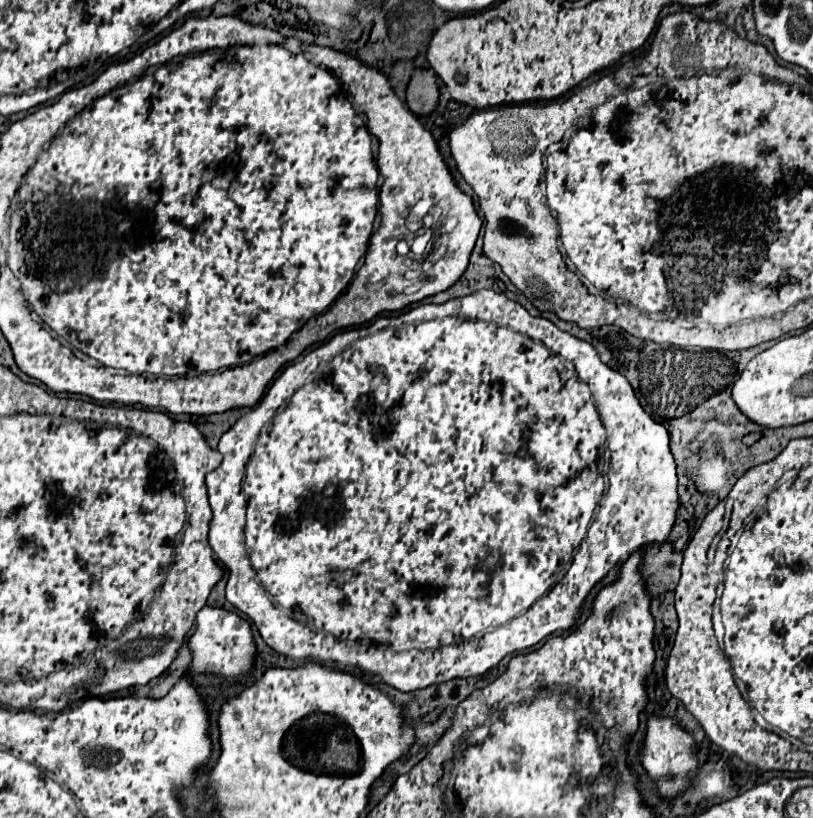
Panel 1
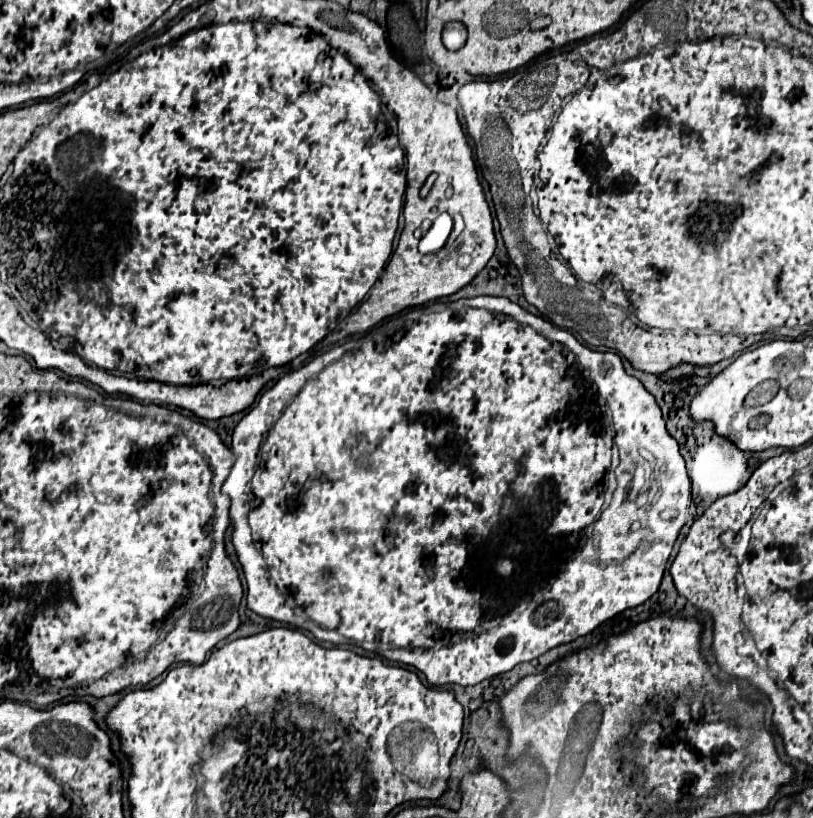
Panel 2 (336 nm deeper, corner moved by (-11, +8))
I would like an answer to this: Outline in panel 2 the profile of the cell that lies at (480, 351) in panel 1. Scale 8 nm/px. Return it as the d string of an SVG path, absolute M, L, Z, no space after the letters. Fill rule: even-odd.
M478 296L478 298L468 298L468 300L458 300L458 302L450 302L450 304L446 304L446 306L442 306L442 308L440 308L440 310L436 310L436 312L434 312L434 310L428 310L428 308L426 308L426 310L424 310L424 308L414 308L414 310L408 310L408 312L402 312L402 314L398 314L398 316L394 316L394 318L390 318L390 320L386 320L386 322L382 322L382 324L378 324L378 326L374 326L374 330L368 330L368 332L364 332L364 334L362 334L362 336L358 336L358 338L352 338L352 340L350 340L350 342L344 342L344 344L340 344L340 345L335 345L335 346L333 346L333 347L332 347L332 348L331 348L331 349L330 349L330 350L328 350L328 351L326 351L326 352L323 352L323 353L320 353L320 354L318 354L318 355L317 355L317 356L316 356L316 357L315 357L315 356L314 356L314 358L312 358L312 359L311 359L311 360L310 360L310 361L309 361L309 362L308 362L308 363L306 363L306 364L305 364L305 365L304 365L304 366L302 366L302 367L301 367L301 368L300 368L300 370L296 370L296 372L290 372L290 374L286 374L286 376L284 376L284 378L280 378L280 380L278 380L278 382L276 382L276 384L274 384L274 386L272 386L272 388L270 388L270 390L266 390L266 392L264 392L264 394L262 394L262 396L260 396L260 400L258 400L258 402L256 402L256 404L254 404L254 406L252 406L252 408L250 408L250 412L248 412L248 414L246 414L246 416L244 416L244 418L242 418L242 420L240 420L240 424L238 424L238 426L236 426L236 428L234 428L234 434L232 434L232 446L230 446L230 450L232 450L232 452L234 452L234 456L236 456L236 462L234 462L234 466L232 466L232 472L230 472L230 476L228 476L228 478L226 478L226 482L224 482L224 484L222 484L222 492L224 492L224 494L228 494L228 496L230 496L230 500L232 500L232 506L230 506L230 518L232 518L232 524L234 524L234 532L232 532L232 542L234 542L234 548L236 548L236 554L238 554L238 558L240 558L240 564L242 564L242 570L244 570L244 576L246 576L246 582L248 582L248 608L250 608L250 610L252 610L252 612L256 612L256 614L260 614L260 616L264 616L264 618L270 618L270 620L278 620L278 622L288 622L288 624L290 624L290 626L294 626L294 628L300 628L300 630L308 630L308 632L312 632L312 635L313 635L313 636L314 636L314 638L315 638L315 639L316 639L316 640L317 640L317 641L320 641L320 642L332 642L332 644L352 644L352 645L356 645L356 646L359 646L359 647L361 647L361 648L364 648L364 649L365 649L365 650L367 650L367 651L371 651L371 644L374 644L374 646L375 646L375 648L374 648L374 652L375 652L375 653L380 653L380 652L379 652L379 651L380 651L380 650L381 650L381 649L382 649L382 648L383 648L383 649L384 649L384 648L386 648L386 650L384 650L384 656L386 656L386 658L388 658L388 660L394 660L394 662L400 662L400 664L406 664L406 666L414 666L414 668L416 668L416 670L420 670L420 672L422 672L422 674L424 674L424 676L426 676L426 680L428 680L428 682L430 682L430 684L432 684L432 686L446 686L446 684L460 684L460 686L474 686L474 684L478 684L478 682L482 682L482 680L488 680L488 678L494 678L494 676L498 676L498 674L504 674L504 672L508 672L508 670L512 670L512 668L514 668L514 666L516 666L516 664L520 664L520 662L530 662L530 660L534 660L534 658L538 658L538 656L542 656L542 654L544 654L544 652L548 652L548 650L550 650L550 648L554 648L554 646L560 646L560 644L566 644L566 642L572 642L572 640L576 640L576 638L580 638L580 636L586 636L586 634L590 634L590 632L592 632L592 630L594 630L594 628L596 628L596 626L600 626L600 624L602 624L602 622L606 622L606 620L610 620L610 618L612 618L612 616L616 616L616 614L620 614L620 612L624 612L624 610L626 610L626 608L636 608L636 606L640 606L640 604L642 604L642 602L646 602L646 600L648 600L648 598L650 598L650 596L652 596L652 594L654 594L654 592L656 592L656 590L658 590L658 586L660 586L660 580L662 580L662 574L664 574L664 568L666 568L666 562L668 562L668 558L670 558L670 552L672 552L672 546L674 546L674 542L676 542L676 538L678 538L678 532L680 532L680 528L682 528L682 526L684 526L684 524L686 524L686 520L688 520L688 506L690 506L690 498L692 498L692 496L690 496L690 478L688 478L688 474L686 474L686 468L684 468L684 458L682 458L682 456L680 456L680 452L678 452L678 442L676 442L676 440L674 440L674 438L672 438L672 436L670 436L670 434L668 434L668 430L666 430L666 422L664 422L664 418L662 418L662 412L660 412L660 408L658 408L658 404L656 404L656 400L654 400L654 396L652 396L652 394L650 394L650 392L648 392L648 390L646 390L646 388L644 388L644 386L642 386L642 382L640 382L640 380L636 380L636 378L634 378L634 376L628 376L628 374L626 374L626 370L624 370L624 368L622 368L622 360L620 360L620 356L618 356L618 354L612 354L612 352L596 352L596 350L590 350L590 348L586 348L586 346L584 346L584 344L580 344L580 342L578 342L578 340L576 340L576 338L574 338L574 336L572 336L572 334L570 334L570 332L568 332L568 330L562 330L562 328L558 328L558 326L554 326L554 324L550 324L550 322L548 322L548 320L542 320L542 318L540 318L540 316L534 316L534 314L530 314L530 312L528 312L528 310L524 310L524 308L520 308L520 306L518 306L518 304L514 304L514 302L510 302L510 300L508 300L508 298L498 298L498 296ZM534 328L536 328L536 330L534 330ZM538 332L540 332L540 334L542 334L542 336L540 336L540 334L538 334ZM552 340L558 340L558 342L560 342L560 344L556 344L556 342L552 342ZM380 344L384 344L384 352L378 352L378 348L376 348L376 346L380 346ZM564 346L566 346L566 348L564 348ZM568 350L570 350L570 352L568 352ZM572 352L574 352L574 354L576 354L576 356L572 356ZM576 358L578 358L578 360L576 360ZM328 362L332 362L332 364L328 364ZM326 364L328 364L328 366L326 366ZM580 364L582 364L582 366L584 366L584 368L586 368L586 370L588 370L588 372L590 372L590 380L592 380L592 382L594 382L594 384L596 384L596 386L594 386L594 384L592 384L592 382L590 382L590 380L588 380L588 372L584 372L584 368L580 368ZM324 366L326 366L326 368L324 368ZM320 368L324 368L324 370L322 370L322 372L320 372ZM316 372L318 372L318 374L316 374ZM314 374L316 374L316 376L314 376ZM318 376L320 376L320 378L318 378ZM310 378L312 378L312 380L310 380ZM468 380L470 380L470 382L468 382ZM306 382L308 382L308 384L306 384ZM302 386L304 386L304 388L302 388ZM300 388L302 388L302 390L300 390ZM482 388L488 388L488 390L482 390ZM596 388L598 388L598 392L596 392ZM602 396L604 396L604 398L602 398ZM294 398L296 398L296 400L294 400ZM496 400L498 400L498 402L496 402ZM604 400L606 400L606 404L604 404ZM290 402L292 402L292 404L290 404ZM500 402L502 402L502 408L506 408L506 412L502 412L502 408L500 408L500 406L498 406L498 404L500 404ZM286 404L288 404L288 408L286 408ZM608 408L610 408L610 412L612 412L612 414L614 414L614 429L613 429L613 426L612 426L612 414L610 414L610 412L608 412ZM282 410L284 410L284 412L282 412ZM280 412L282 412L282 414L280 414ZM526 414L528 414L528 418L526 418ZM518 416L520 416L520 418L518 418ZM274 422L276 422L276 424L274 424ZM272 424L274 424L274 426L272 426ZM266 432L268 432L268 436L264 436L264 434L266 434ZM615 432L616 432L616 436L615 436ZM262 438L264 438L264 444L262 444ZM614 442L616 442L616 445L615 445L615 443L614 443ZM617 446L618 446L618 448L617 448ZM640 448L644 448L644 450L648 450L648 452L654 452L654 458L656 458L656 464L660 464L660 466L658 466L658 472L656 472L656 478L658 478L658 484L660 484L660 488L658 488L658 498L656 498L656 500L654 500L654 502L652 502L652 504L650 504L650 508L642 508L642 510L640 510L640 508L638 508L638 506L636 506L636 502L632 502L632 500L630 500L630 498L628 498L628 480L632 480L632 478L634 478L634 472L636 472L636 466L638 466L638 464L642 464L642 466L644 466L644 464L646 464L646 460L644 460L644 458L642 458L642 456L640 456ZM258 450L260 450L260 464L258 464ZM619 452L620 452L620 457L619 457ZM610 460L612 460L612 463L611 463L611 467L610 467ZM619 463L620 463L620 464L619 464ZM256 464L258 464L258 466L256 466ZM617 466L618 466L618 468L617 468ZM615 469L616 469L616 476L615 476ZM254 470L256 470L256 476L254 476ZM608 470L609 470L609 471L608 471ZM606 472L607 472L607 473L606 473ZM604 476L606 476L606 477L605 477L605 485L606 485L606 490L605 490L605 492L612 492L612 493L614 493L614 498L612 498L612 502L610 502L610 506L608 506L608 508L606 508L606 510L604 510L604 512L602 512L602 516L600 516L600 520L598 520L598 522L596 522L596 526L594 526L594 536L592 536L592 538L589 538L589 539L588 539L588 528L590 528L590 526L592 526L592 524L594 524L594 520L596 520L596 518L598 518L598 514L600 514L600 508L602 508L602 502L604 502L604 499L605 499L605 492L604 492ZM250 480L252 480L252 484L250 484ZM616 480L618 480L618 488L616 488L616 487L617 487L617 481L616 481ZM248 484L250 484L250 486L248 486ZM390 486L392 486L392 492L390 492ZM250 488L252 488L252 490L250 490ZM615 489L616 489L616 492L614 492L614 491L615 491ZM250 496L252 496L252 500L250 500ZM602 496L604 496L604 498L602 498ZM506 498L508 498L508 504L504 504L504 502L506 502ZM384 500L386 500L386 502L384 502ZM530 500L532 500L532 502L534 502L534 504L536 504L536 508L528 508L528 502L530 502ZM248 508L250 508L250 512L248 512ZM248 526L250 526L250 532L252 532L252 534L250 534L250 532L248 532ZM252 540L256 540L256 548L258 548L258 550L256 550L256 548L254 548L254 542L252 542ZM586 540L587 540L587 542L586 542ZM584 544L585 544L585 545L584 545ZM260 552L262 552L262 556L264 556L264 558L262 558L262 556L260 556ZM264 562L266 562L266 566L268 566L268 570L266 570L266 568L264 568ZM520 562L522 562L522 564L520 564ZM622 562L624 562L624 564L622 564ZM566 564L568 564L568 566L566 566ZM564 568L566 568L566 570L564 570ZM560 572L564 572L564 578L558 578L558 582L554 582L554 584L552 584L552 586L550 586L550 590L544 590L544 596L540 596L540 594L536 594L536 596L532 596L532 588L536 588L536 580L546 580L546 582L548 582L548 580L550 580L550 578L556 578L556 576L558 576L558 574L560 574ZM270 576L272 576L272 578L270 578ZM286 576L290 576L290 578L294 578L294 580L298 580L298 578L300 578L300 580L298 580L298 584L284 584L284 590L282 590L282 588L280 588L280 584L276 584L276 582L274 582L274 580L278 580L278 578L284 578L284 580L286 580ZM524 596L532 596L532 600L524 600ZM520 600L524 600L524 604L520 604ZM504 612L508 612L508 616L504 616ZM500 616L504 616L504 620L500 620ZM492 620L500 620L500 624L492 624ZM444 636L452 636L452 640L450 640L450 642L446 642L446 644L444 644L444 646L436 646L436 644L434 644L434 640L444 640ZM454 636L456 636L456 638L454 638ZM390 646L396 646L396 648L390 648ZM424 646L432 646L432 648L424 648Z

